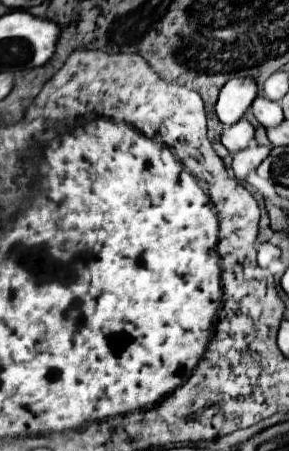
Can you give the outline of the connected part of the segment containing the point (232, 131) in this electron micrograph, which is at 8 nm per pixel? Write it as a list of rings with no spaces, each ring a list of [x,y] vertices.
[[[240,119],[238,123],[226,127],[224,133],[222,133],[222,145],[230,153],[236,153],[240,149],[246,149],[252,139],[254,139],[254,127],[246,119]]]

